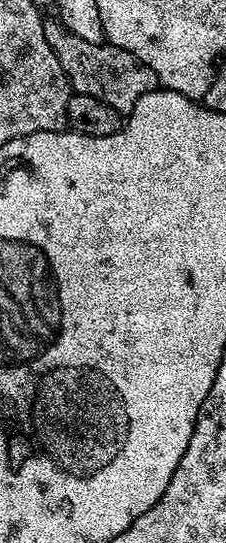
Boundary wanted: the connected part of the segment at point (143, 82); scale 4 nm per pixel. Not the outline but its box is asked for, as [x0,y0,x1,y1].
[44,16,157,112]

